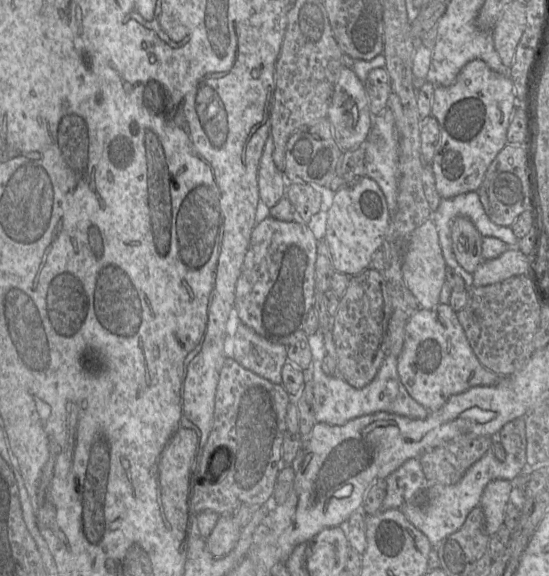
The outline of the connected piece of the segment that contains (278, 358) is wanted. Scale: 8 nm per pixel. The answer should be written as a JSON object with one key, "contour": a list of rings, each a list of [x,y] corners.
{"contour":[[[241,322],[235,334],[233,359],[245,369],[281,384],[282,368],[288,361],[287,347],[269,342]]]}

